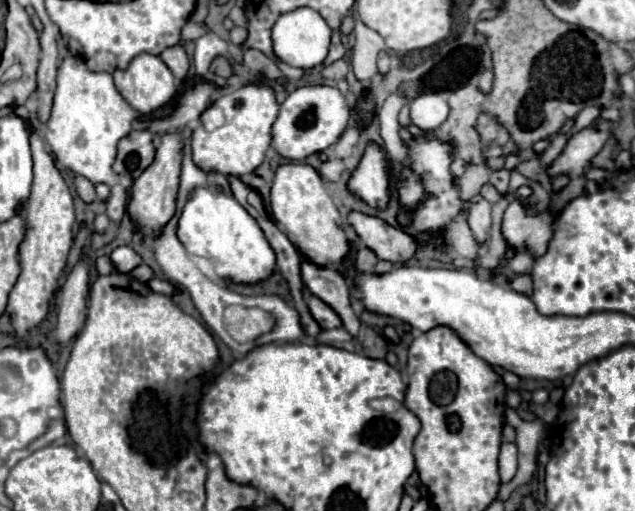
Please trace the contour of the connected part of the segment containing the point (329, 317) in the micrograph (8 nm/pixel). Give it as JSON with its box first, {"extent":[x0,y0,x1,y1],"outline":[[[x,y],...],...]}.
{"extent":[308,295,342,329],"outline":[[[310,295],[308,299],[308,307],[310,307],[310,313],[312,317],[320,323],[322,329],[336,329],[336,327],[342,327],[342,321],[338,319],[338,315],[318,297]]]}

